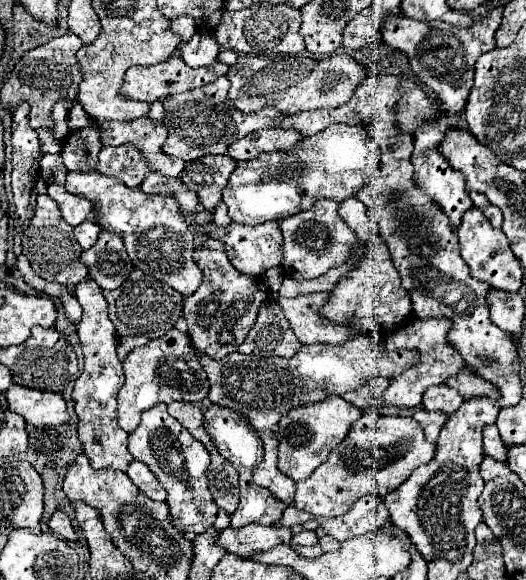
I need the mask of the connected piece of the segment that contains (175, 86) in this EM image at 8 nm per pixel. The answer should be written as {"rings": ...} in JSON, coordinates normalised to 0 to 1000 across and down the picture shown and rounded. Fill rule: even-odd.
{"rings":[[[327,97],[316,107],[293,110],[293,114],[247,114],[243,124],[236,128],[236,141],[228,152],[228,166],[243,166],[247,172],[274,172],[274,176],[293,176],[293,172],[308,172],[312,166],[323,162],[342,162],[342,159],[357,159],[373,148],[388,148],[399,145],[403,138],[411,138],[414,131],[430,131],[433,128],[433,114],[422,107],[411,107],[403,114],[388,114],[388,117],[357,117],[350,110],[350,103],[342,97]]]}

